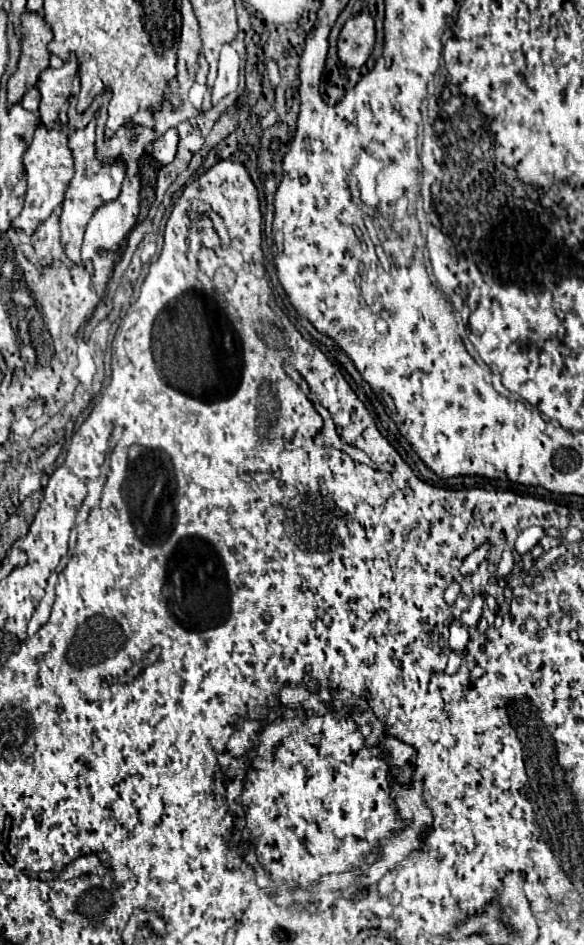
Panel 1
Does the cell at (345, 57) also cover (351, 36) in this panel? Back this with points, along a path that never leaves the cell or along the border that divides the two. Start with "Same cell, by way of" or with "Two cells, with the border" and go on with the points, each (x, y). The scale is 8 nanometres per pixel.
Same cell, by way of (348, 47)

